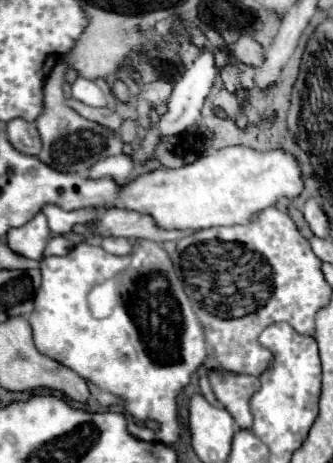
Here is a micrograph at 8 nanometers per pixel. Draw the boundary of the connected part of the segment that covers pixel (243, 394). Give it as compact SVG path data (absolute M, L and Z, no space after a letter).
M211 371L209 381L215 397L233 415L237 425L241 429L251 429L253 415L249 411L249 399L253 397L253 393L259 391L259 379L227 371Z

